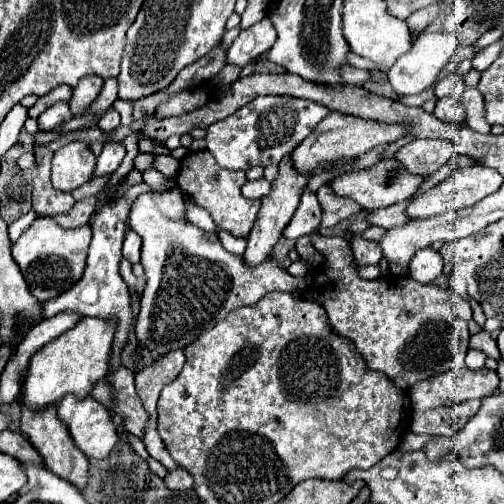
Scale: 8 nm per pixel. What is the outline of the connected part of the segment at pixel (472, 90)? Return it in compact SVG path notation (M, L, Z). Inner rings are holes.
M466 87L464 89L464 107L466 107L466 123L472 127L472 129L478 129L478 131L486 131L490 133L490 125L486 121L482 121L482 93L476 89L476 87Z

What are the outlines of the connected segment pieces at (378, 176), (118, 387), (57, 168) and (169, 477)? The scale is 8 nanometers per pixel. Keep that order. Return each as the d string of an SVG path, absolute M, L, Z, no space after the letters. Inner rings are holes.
M382 159L376 165L362 169L362 171L352 171L352 173L342 173L334 181L330 181L332 189L336 195L350 197L354 199L362 209L378 209L378 207L388 207L400 201L408 201L418 193L426 177L408 173L398 159Z
M120 365L116 371L104 375L92 387L90 395L100 403L110 405L114 413L122 417L124 427L142 439L142 429L148 419L148 413L144 411L134 391L134 373L130 369Z
M68 143L54 153L52 185L58 191L74 191L92 179L96 157L84 143Z
M176 467L174 471L168 471L166 477L164 477L164 483L168 489L180 489L180 491L186 491L186 489L192 489L192 477L186 473L186 469L182 467Z

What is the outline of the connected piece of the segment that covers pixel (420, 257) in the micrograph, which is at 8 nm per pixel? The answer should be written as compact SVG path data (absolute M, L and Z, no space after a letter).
M430 247L420 249L410 263L410 275L418 283L430 283L442 273L442 269L444 269L444 261L440 253Z

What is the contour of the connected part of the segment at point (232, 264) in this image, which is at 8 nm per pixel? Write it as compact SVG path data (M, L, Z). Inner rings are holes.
M176 187L166 193L142 193L132 205L130 227L142 237L140 263L146 271L146 287L140 297L142 309L136 321L136 339L144 357L184 351L190 341L218 325L232 309L256 305L272 291L306 289L315 274L292 277L274 257L254 267L248 265L244 255L226 251L216 233L206 233L186 221L184 195Z

